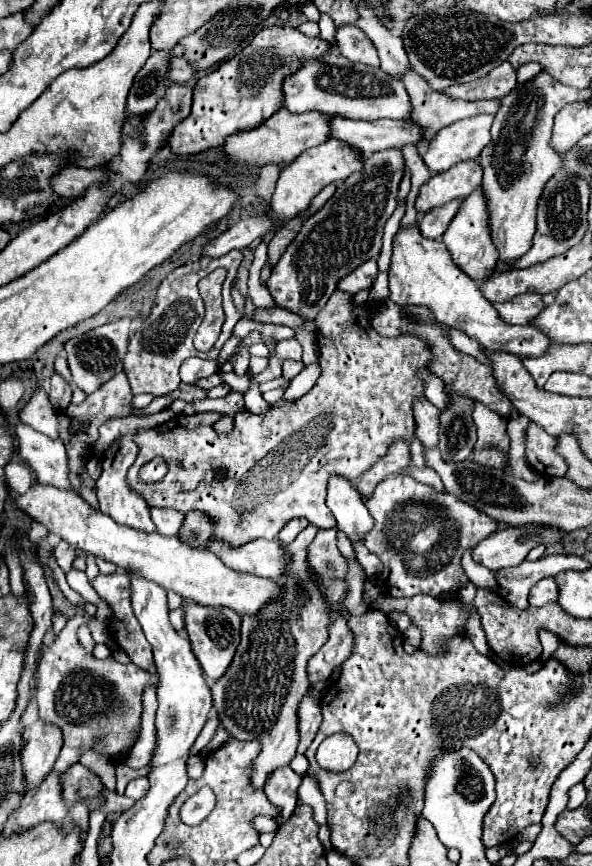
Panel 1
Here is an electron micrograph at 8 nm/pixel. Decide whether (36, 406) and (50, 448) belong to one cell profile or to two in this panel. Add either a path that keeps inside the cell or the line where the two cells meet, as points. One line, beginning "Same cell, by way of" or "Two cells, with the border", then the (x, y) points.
Two cells, with the border (21, 421), (21, 423), (29, 425), (35, 431), (43, 433), (43, 435), (51, 439), (58, 438)

